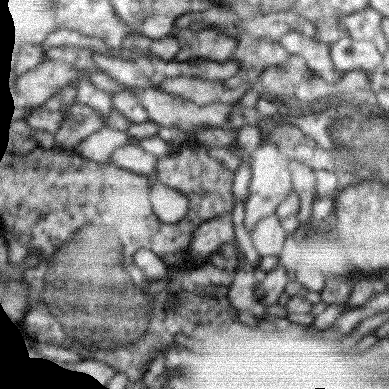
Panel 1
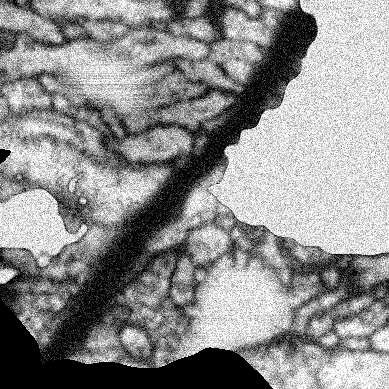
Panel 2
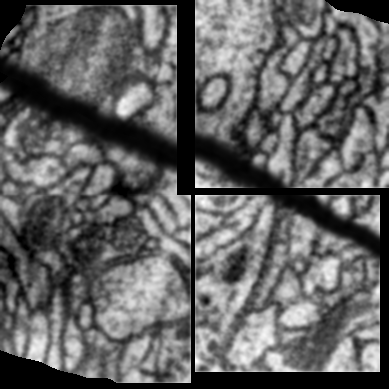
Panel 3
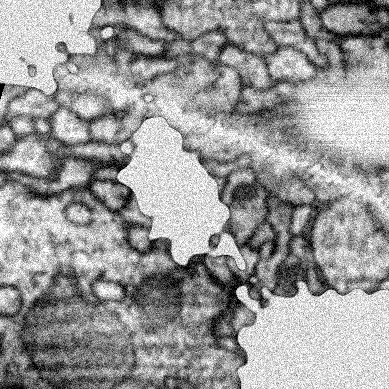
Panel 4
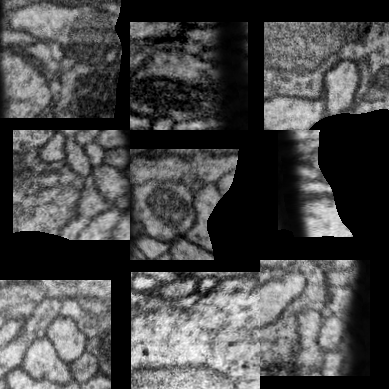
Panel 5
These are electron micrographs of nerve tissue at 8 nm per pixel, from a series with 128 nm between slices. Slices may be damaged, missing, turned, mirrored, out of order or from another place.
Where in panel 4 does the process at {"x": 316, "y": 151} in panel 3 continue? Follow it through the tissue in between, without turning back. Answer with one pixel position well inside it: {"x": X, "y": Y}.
{"x": 114, "y": 129}

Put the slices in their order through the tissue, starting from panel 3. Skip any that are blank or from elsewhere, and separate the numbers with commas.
3, 4, 1, 2, 5

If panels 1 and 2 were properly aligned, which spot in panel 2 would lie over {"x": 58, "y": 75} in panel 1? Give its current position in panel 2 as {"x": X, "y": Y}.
{"x": 7, "y": 119}

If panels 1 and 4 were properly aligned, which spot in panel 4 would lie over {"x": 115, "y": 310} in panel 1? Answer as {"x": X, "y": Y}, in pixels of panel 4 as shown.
{"x": 92, "y": 349}

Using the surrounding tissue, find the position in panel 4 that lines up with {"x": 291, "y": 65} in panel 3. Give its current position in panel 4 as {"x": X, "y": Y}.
{"x": 49, "y": 156}

